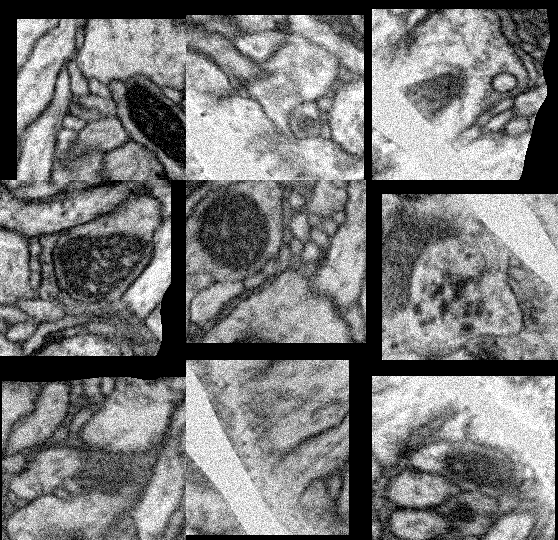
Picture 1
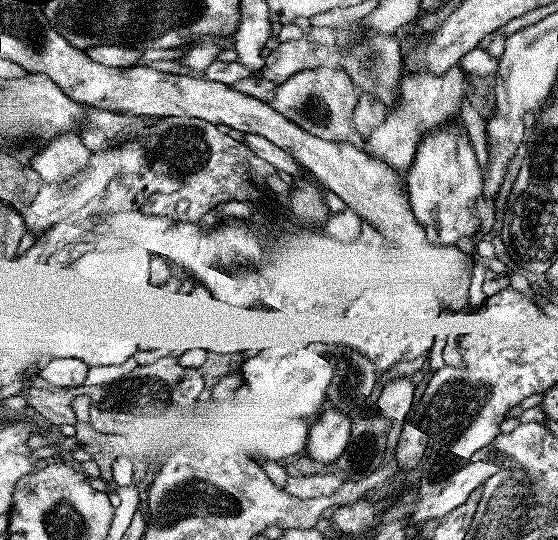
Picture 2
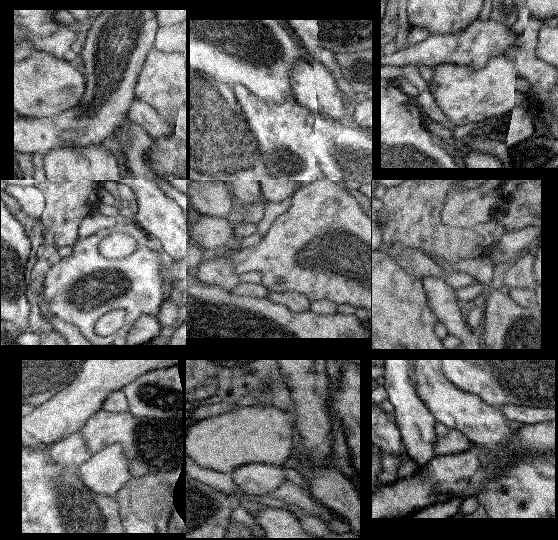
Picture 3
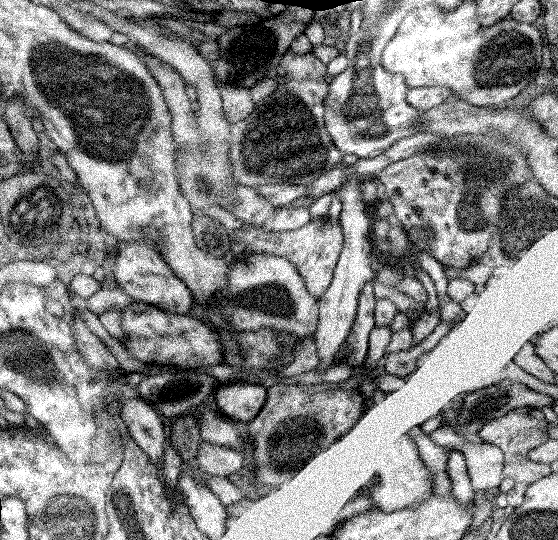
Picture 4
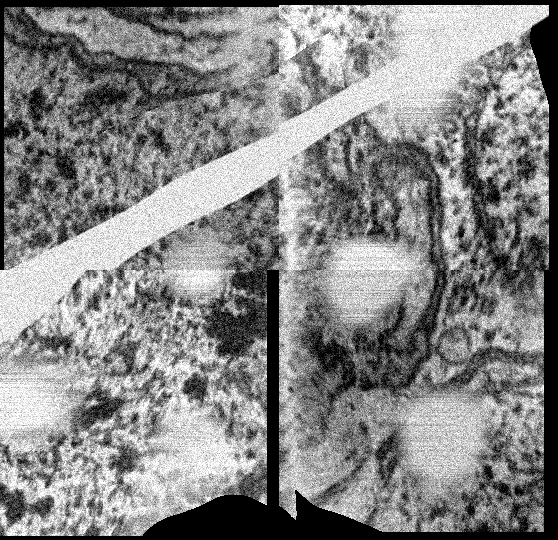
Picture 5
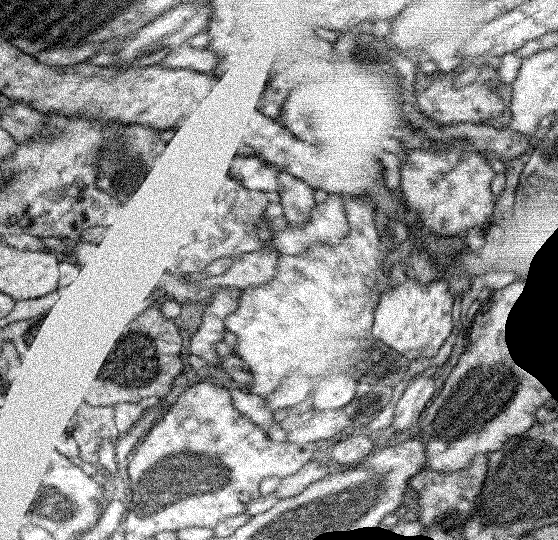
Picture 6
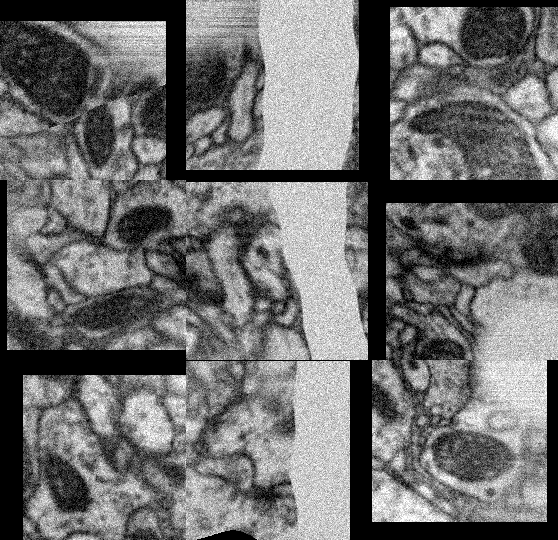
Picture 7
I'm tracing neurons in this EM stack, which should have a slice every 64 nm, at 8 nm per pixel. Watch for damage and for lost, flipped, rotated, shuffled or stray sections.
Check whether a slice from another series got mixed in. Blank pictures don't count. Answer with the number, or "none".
5

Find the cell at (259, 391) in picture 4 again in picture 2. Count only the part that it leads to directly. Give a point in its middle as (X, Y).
(328, 439)

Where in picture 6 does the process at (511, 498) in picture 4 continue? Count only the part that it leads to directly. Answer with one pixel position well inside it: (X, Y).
(89, 425)

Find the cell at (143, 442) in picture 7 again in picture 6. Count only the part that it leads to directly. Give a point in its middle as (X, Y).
(409, 408)

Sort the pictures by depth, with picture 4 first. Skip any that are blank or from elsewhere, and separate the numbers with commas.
4, 7, 1, 3, 6, 2

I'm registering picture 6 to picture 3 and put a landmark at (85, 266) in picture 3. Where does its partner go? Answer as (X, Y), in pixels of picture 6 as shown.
(69, 483)

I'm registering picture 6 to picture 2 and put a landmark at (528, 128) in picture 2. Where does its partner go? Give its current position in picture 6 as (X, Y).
(541, 128)

